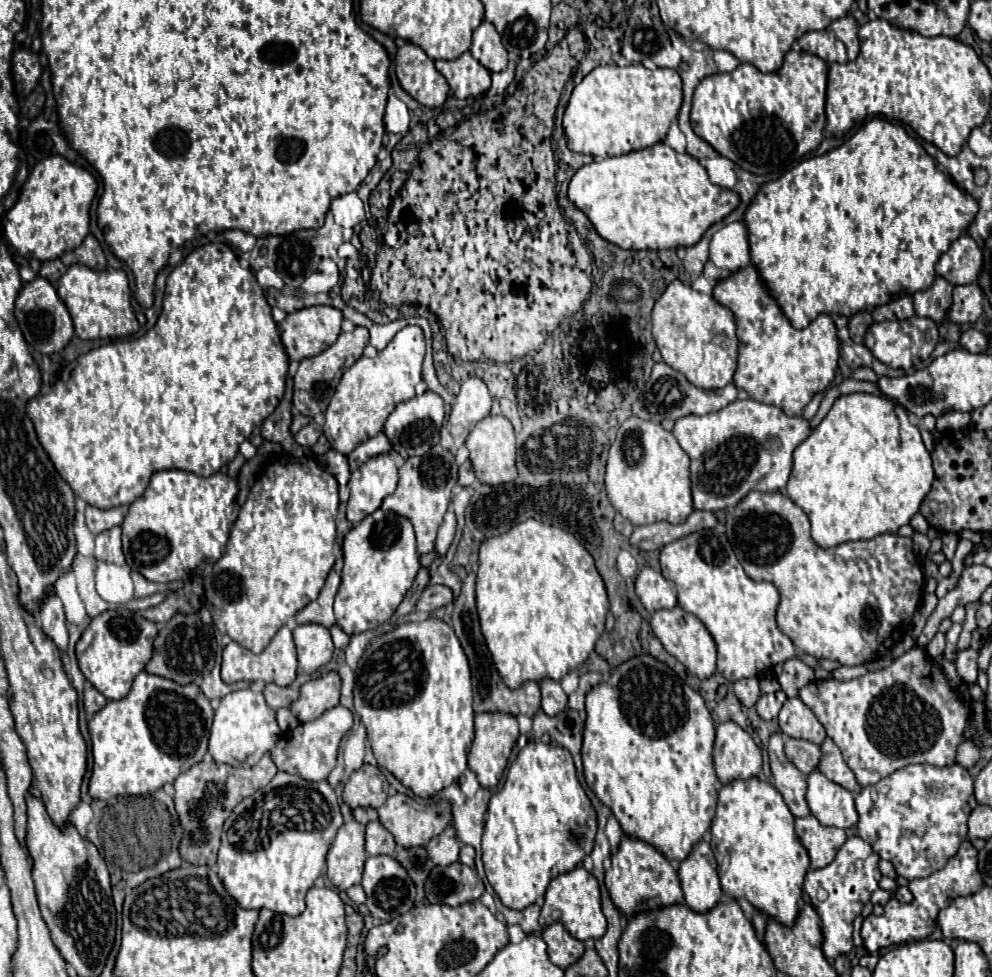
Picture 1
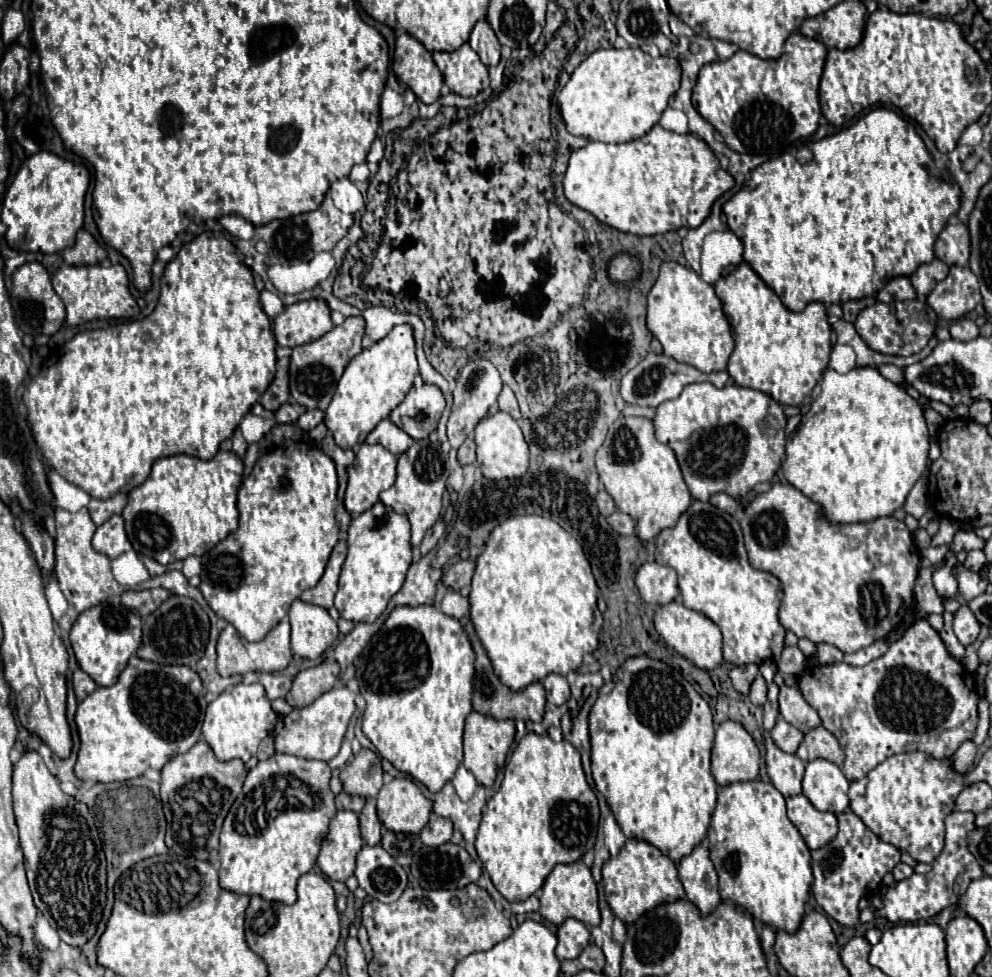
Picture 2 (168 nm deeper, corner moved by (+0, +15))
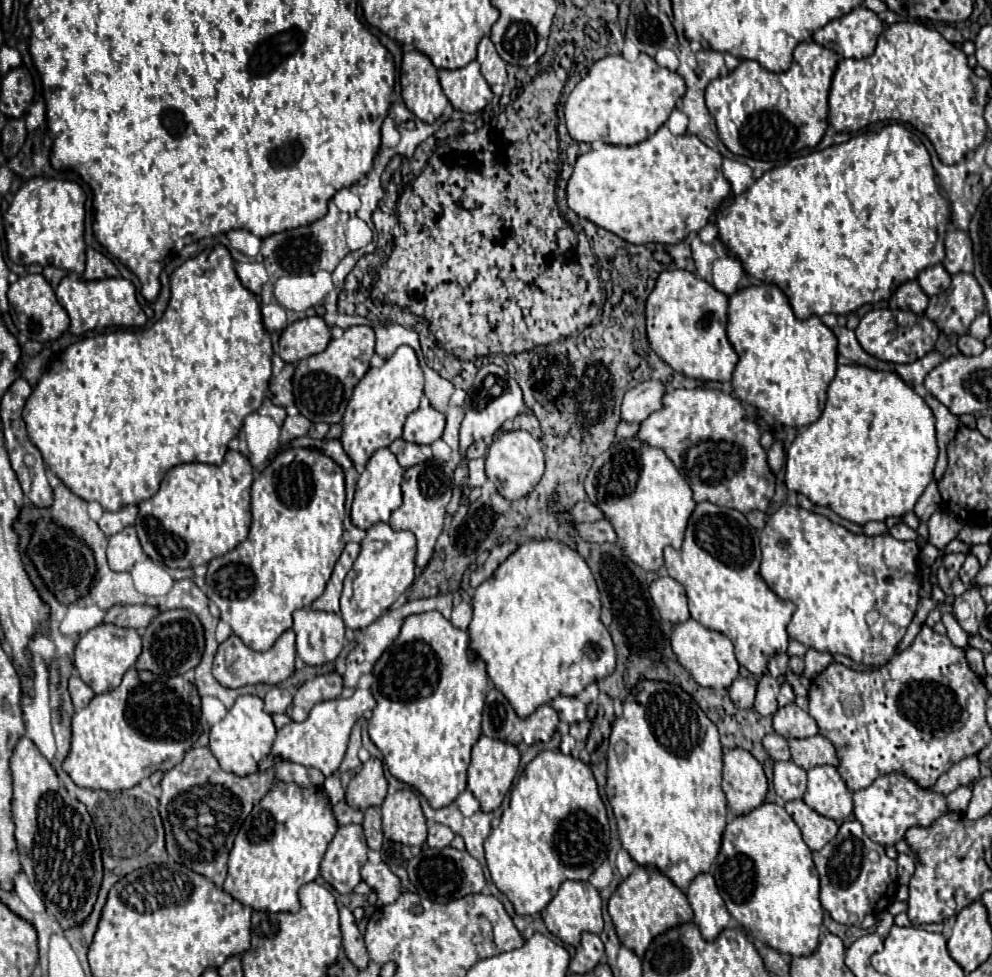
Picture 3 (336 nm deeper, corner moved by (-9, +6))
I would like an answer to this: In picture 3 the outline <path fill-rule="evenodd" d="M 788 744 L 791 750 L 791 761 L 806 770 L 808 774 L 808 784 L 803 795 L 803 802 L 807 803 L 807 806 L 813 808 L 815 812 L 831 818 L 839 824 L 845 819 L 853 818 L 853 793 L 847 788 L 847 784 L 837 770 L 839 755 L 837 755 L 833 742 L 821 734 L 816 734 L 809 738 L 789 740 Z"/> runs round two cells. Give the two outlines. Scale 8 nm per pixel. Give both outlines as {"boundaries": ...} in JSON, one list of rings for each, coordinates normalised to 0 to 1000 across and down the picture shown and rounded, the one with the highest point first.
{"boundaries":[[[[828,751],[816,755],[795,757],[797,768],[797,779],[809,788],[816,789],[822,784],[846,785],[846,773],[843,765],[836,755]]],[[[822,784],[814,789],[815,802],[809,821],[822,831],[844,840],[860,837],[860,812],[842,784]]]]}

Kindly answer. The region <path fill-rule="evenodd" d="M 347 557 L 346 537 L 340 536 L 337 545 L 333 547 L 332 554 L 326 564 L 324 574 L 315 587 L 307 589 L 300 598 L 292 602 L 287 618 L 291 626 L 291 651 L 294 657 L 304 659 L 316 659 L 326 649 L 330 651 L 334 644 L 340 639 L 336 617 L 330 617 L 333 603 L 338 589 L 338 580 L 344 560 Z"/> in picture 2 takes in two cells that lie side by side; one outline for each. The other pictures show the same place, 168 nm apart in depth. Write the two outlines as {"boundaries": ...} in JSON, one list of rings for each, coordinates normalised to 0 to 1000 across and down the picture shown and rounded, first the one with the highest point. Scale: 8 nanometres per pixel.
{"boundaries":[[[[343,549],[340,558],[336,560],[335,567],[329,577],[327,588],[318,601],[304,607],[302,613],[314,619],[321,619],[326,623],[335,625],[336,617],[341,603],[341,594],[347,573],[350,570],[349,550]]],[[[302,612],[294,616],[289,633],[293,641],[293,666],[296,672],[319,675],[329,664],[333,666],[343,654],[339,632],[335,625],[307,617]]]]}

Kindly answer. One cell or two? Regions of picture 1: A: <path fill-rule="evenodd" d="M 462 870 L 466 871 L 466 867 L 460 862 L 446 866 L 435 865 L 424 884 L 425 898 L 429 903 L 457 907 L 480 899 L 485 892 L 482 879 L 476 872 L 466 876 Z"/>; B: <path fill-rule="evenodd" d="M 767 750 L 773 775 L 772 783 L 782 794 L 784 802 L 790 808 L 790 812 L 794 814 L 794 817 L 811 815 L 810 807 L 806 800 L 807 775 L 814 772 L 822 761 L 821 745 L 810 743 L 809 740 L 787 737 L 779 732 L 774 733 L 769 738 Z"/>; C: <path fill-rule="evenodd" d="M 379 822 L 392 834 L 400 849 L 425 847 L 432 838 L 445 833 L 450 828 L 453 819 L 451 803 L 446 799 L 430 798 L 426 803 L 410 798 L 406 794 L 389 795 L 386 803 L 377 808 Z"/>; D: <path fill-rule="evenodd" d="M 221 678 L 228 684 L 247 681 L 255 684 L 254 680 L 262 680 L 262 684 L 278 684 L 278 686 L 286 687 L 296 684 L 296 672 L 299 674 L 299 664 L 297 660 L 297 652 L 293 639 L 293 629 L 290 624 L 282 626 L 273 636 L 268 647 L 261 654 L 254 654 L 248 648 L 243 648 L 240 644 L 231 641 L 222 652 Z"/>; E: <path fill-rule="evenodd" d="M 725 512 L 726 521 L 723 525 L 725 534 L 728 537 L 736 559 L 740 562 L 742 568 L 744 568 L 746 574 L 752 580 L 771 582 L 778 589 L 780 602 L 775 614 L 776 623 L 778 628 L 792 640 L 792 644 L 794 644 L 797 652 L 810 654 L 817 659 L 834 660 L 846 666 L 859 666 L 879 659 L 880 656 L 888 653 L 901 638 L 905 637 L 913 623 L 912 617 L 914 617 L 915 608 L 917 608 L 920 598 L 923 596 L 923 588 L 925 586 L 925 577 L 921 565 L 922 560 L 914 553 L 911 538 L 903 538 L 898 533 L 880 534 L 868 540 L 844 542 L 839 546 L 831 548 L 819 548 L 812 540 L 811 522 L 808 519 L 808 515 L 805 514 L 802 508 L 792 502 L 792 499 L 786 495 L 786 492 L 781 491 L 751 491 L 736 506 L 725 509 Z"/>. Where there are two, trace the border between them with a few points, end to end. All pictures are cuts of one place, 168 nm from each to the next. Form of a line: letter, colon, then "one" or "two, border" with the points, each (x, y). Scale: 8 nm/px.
A: one
B: two, border (784, 736), (782, 741), (785, 757), (799, 771), (807, 774)
C: one
D: one
E: one

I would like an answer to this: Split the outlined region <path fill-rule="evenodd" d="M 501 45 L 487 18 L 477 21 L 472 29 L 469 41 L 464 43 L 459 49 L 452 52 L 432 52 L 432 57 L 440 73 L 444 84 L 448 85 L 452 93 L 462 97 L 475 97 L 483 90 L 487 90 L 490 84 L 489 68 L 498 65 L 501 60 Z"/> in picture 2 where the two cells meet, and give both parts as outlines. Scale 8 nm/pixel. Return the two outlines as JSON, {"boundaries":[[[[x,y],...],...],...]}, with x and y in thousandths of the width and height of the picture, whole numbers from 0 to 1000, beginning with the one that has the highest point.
{"boundaries":[[[[491,18],[481,21],[471,44],[474,45],[476,51],[482,54],[484,62],[491,70],[502,67],[502,63],[505,61],[505,46]]],[[[473,44],[456,53],[435,53],[434,56],[446,75],[448,86],[456,95],[479,99],[495,87],[493,70],[486,66],[482,54],[476,51]]]]}

